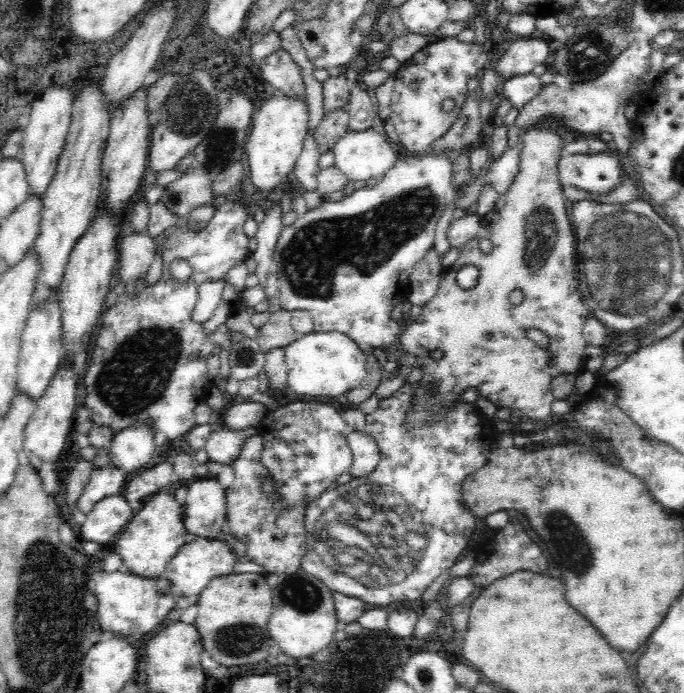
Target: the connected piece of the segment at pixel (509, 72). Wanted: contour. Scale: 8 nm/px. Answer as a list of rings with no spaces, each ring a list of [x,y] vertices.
[[[529,37],[512,42],[497,62],[496,73],[508,81],[512,76],[533,72],[536,66],[550,62],[549,43],[543,38]]]

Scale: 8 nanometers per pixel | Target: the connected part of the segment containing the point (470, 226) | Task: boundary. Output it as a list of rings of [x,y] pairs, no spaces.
[[[470,210],[461,218],[456,218],[450,222],[446,229],[446,238],[449,249],[440,255],[440,264],[448,268],[458,258],[458,252],[469,243],[474,236],[480,234],[482,216],[474,210]]]

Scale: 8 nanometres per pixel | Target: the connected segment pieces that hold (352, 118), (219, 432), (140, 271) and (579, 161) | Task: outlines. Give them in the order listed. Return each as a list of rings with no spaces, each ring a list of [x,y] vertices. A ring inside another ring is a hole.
[[[351,82],[351,97],[346,108],[349,116],[349,129],[356,132],[362,132],[366,129],[372,129],[378,124],[377,111],[370,101],[370,94],[366,94]]]
[[[219,427],[212,431],[210,438],[206,441],[205,451],[208,461],[220,464],[231,464],[232,460],[238,456],[240,452],[240,444],[246,436],[256,434],[259,428],[249,428],[239,433],[234,433],[230,429]]]
[[[132,233],[120,242],[119,248],[119,277],[118,280],[125,285],[140,278],[144,279],[149,266],[156,254],[156,242],[148,238],[147,233]]]
[[[606,154],[560,157],[556,168],[561,184],[569,184],[582,190],[589,189],[594,194],[604,194],[620,184],[618,159]]]

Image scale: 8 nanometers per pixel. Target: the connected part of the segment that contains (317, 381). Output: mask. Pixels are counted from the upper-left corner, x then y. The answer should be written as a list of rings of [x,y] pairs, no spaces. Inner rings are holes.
[[[314,332],[299,336],[285,347],[287,383],[291,396],[340,396],[355,389],[367,375],[367,360],[354,340],[332,332]]]

